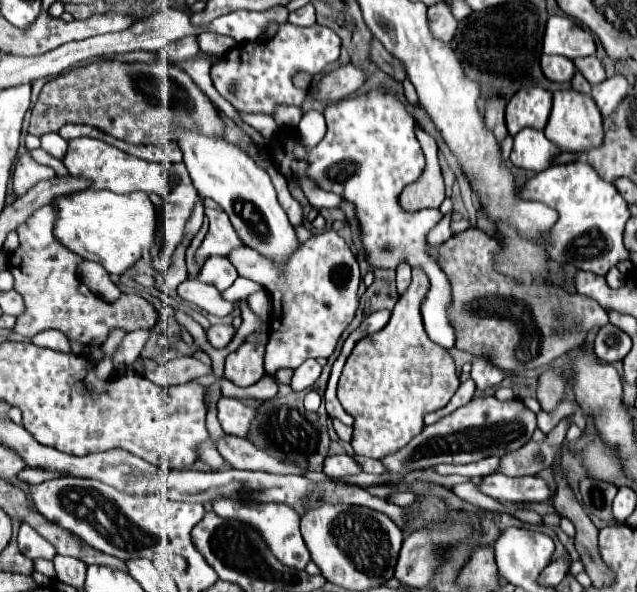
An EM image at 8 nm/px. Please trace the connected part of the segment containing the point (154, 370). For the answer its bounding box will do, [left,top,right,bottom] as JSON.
[140,358,212,386]

